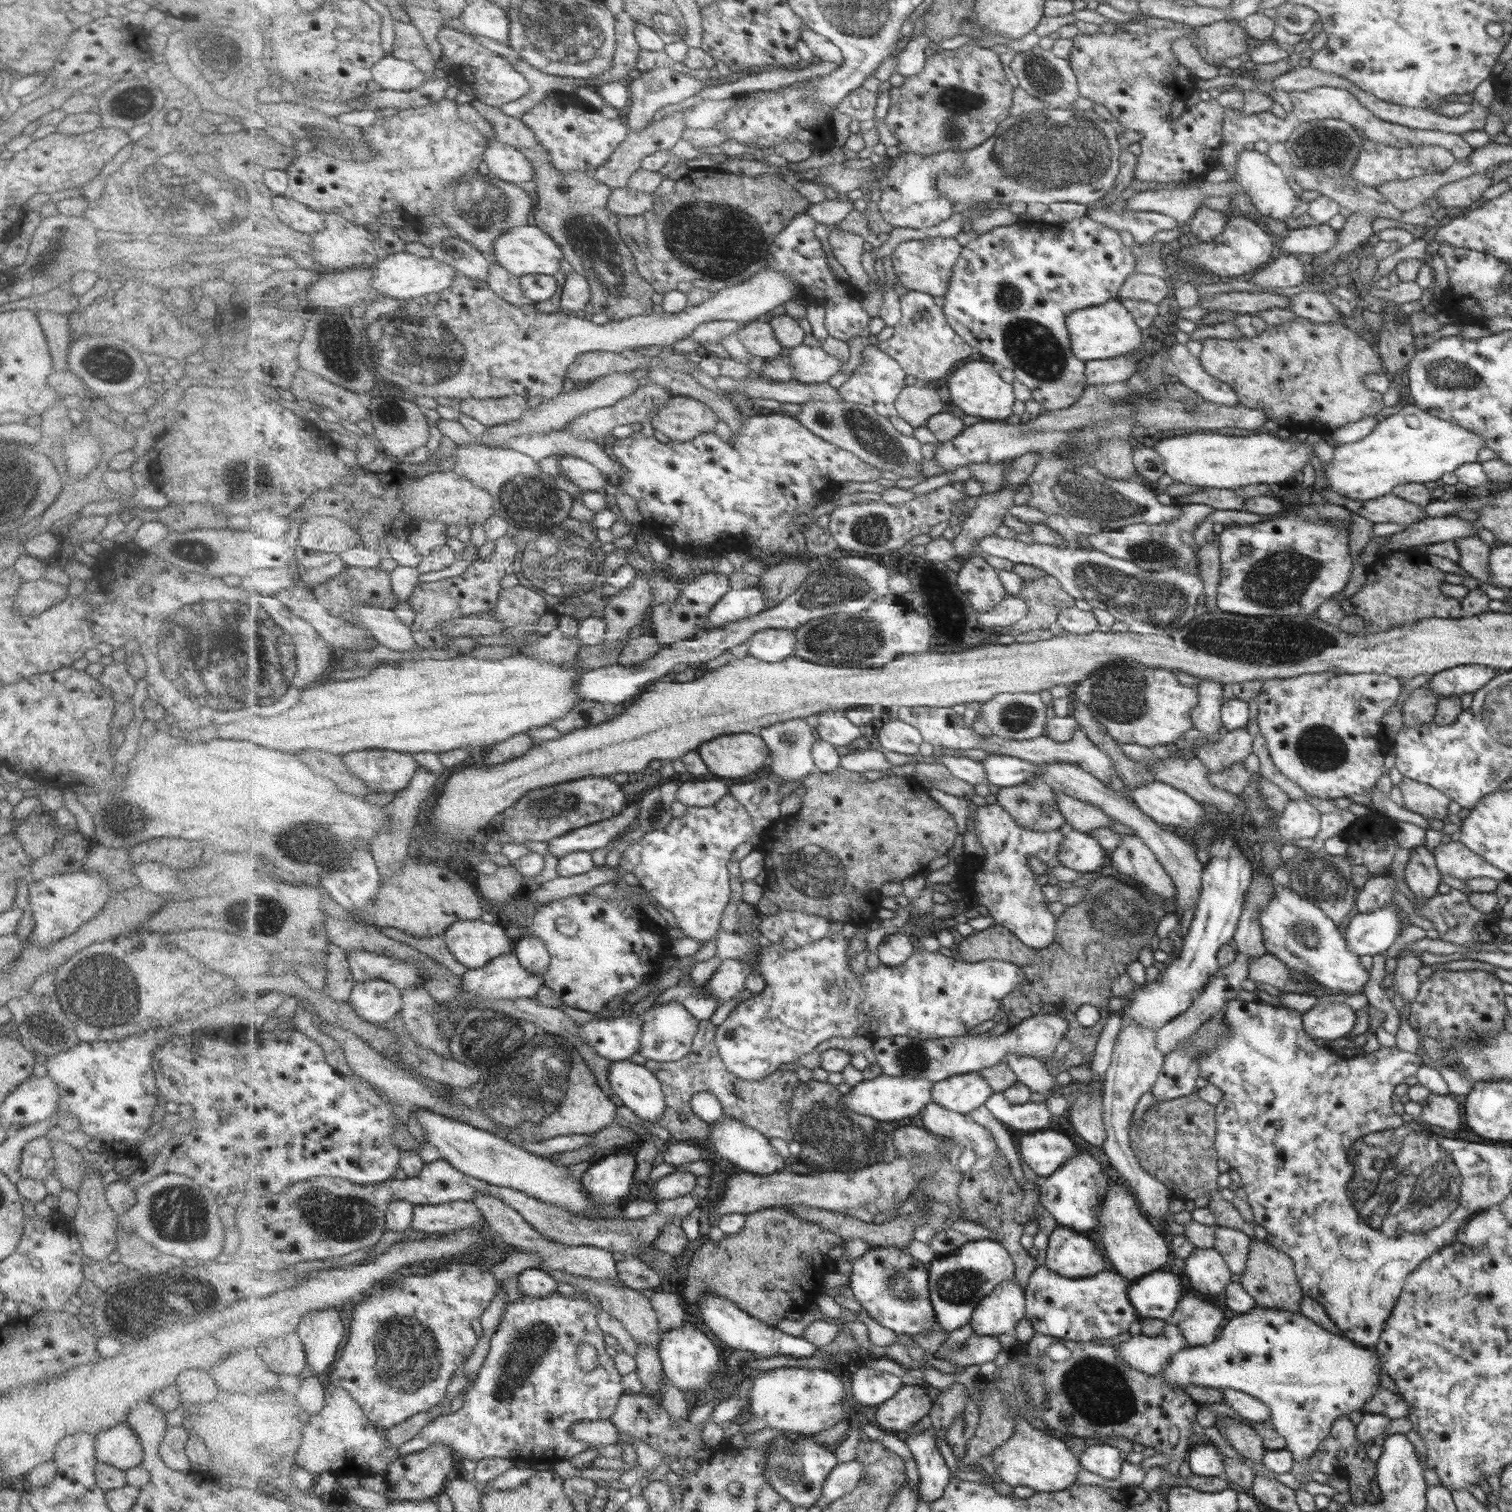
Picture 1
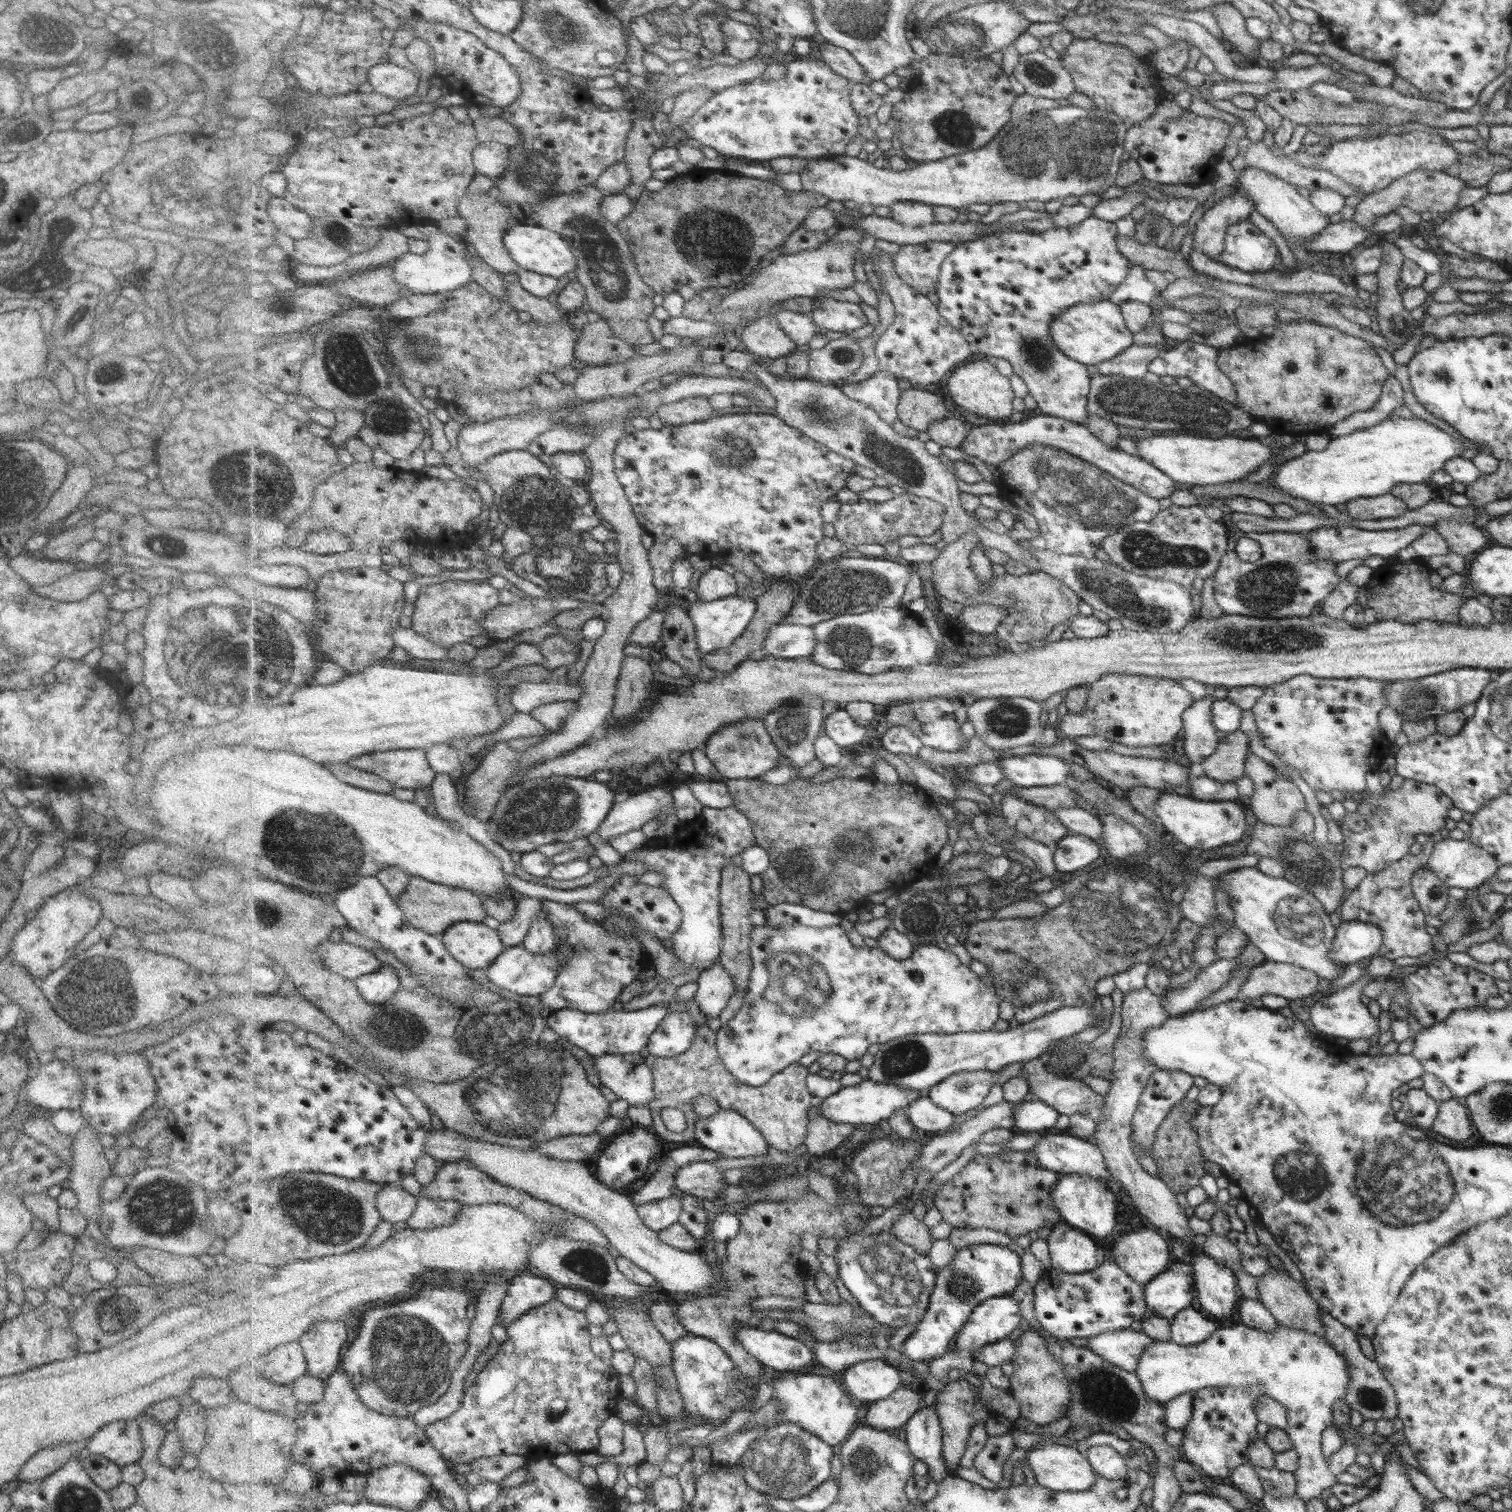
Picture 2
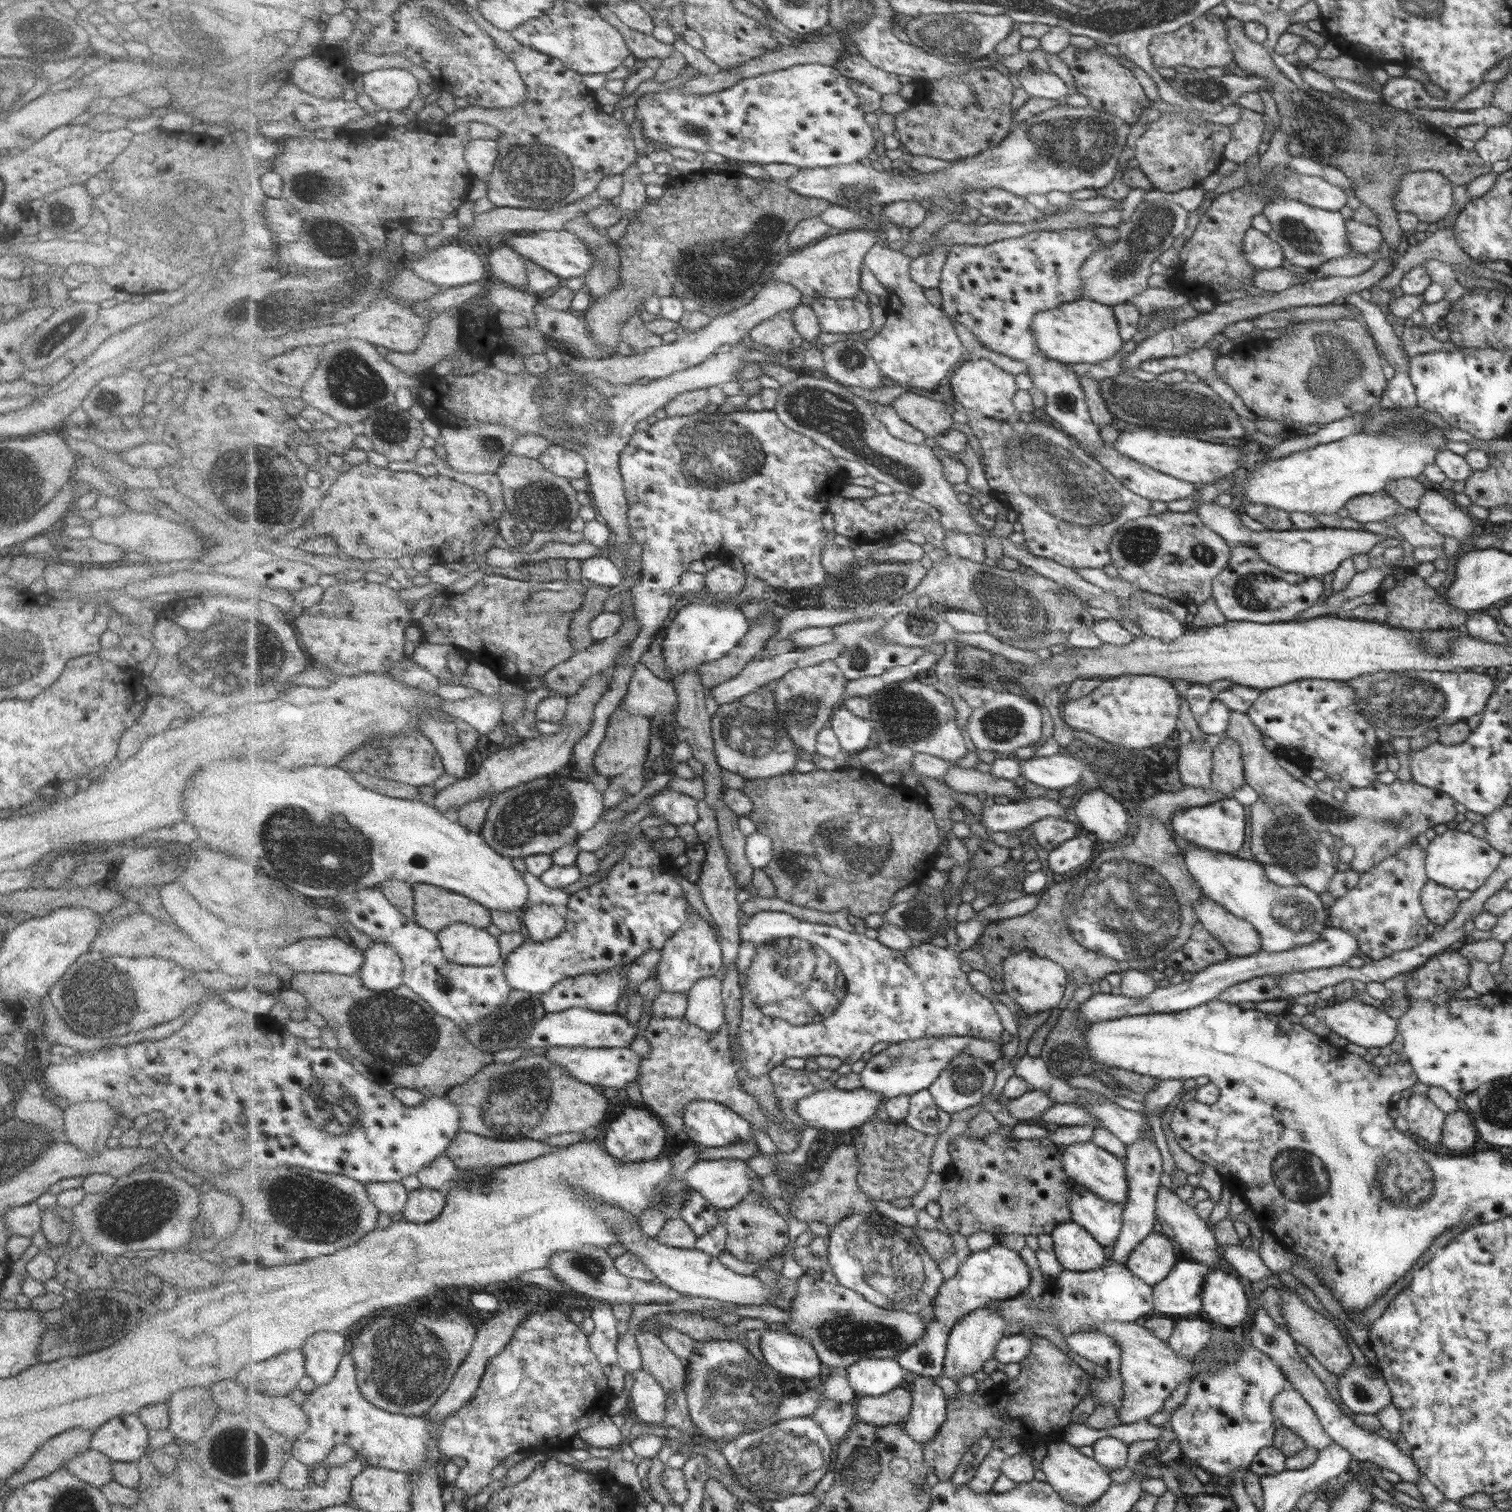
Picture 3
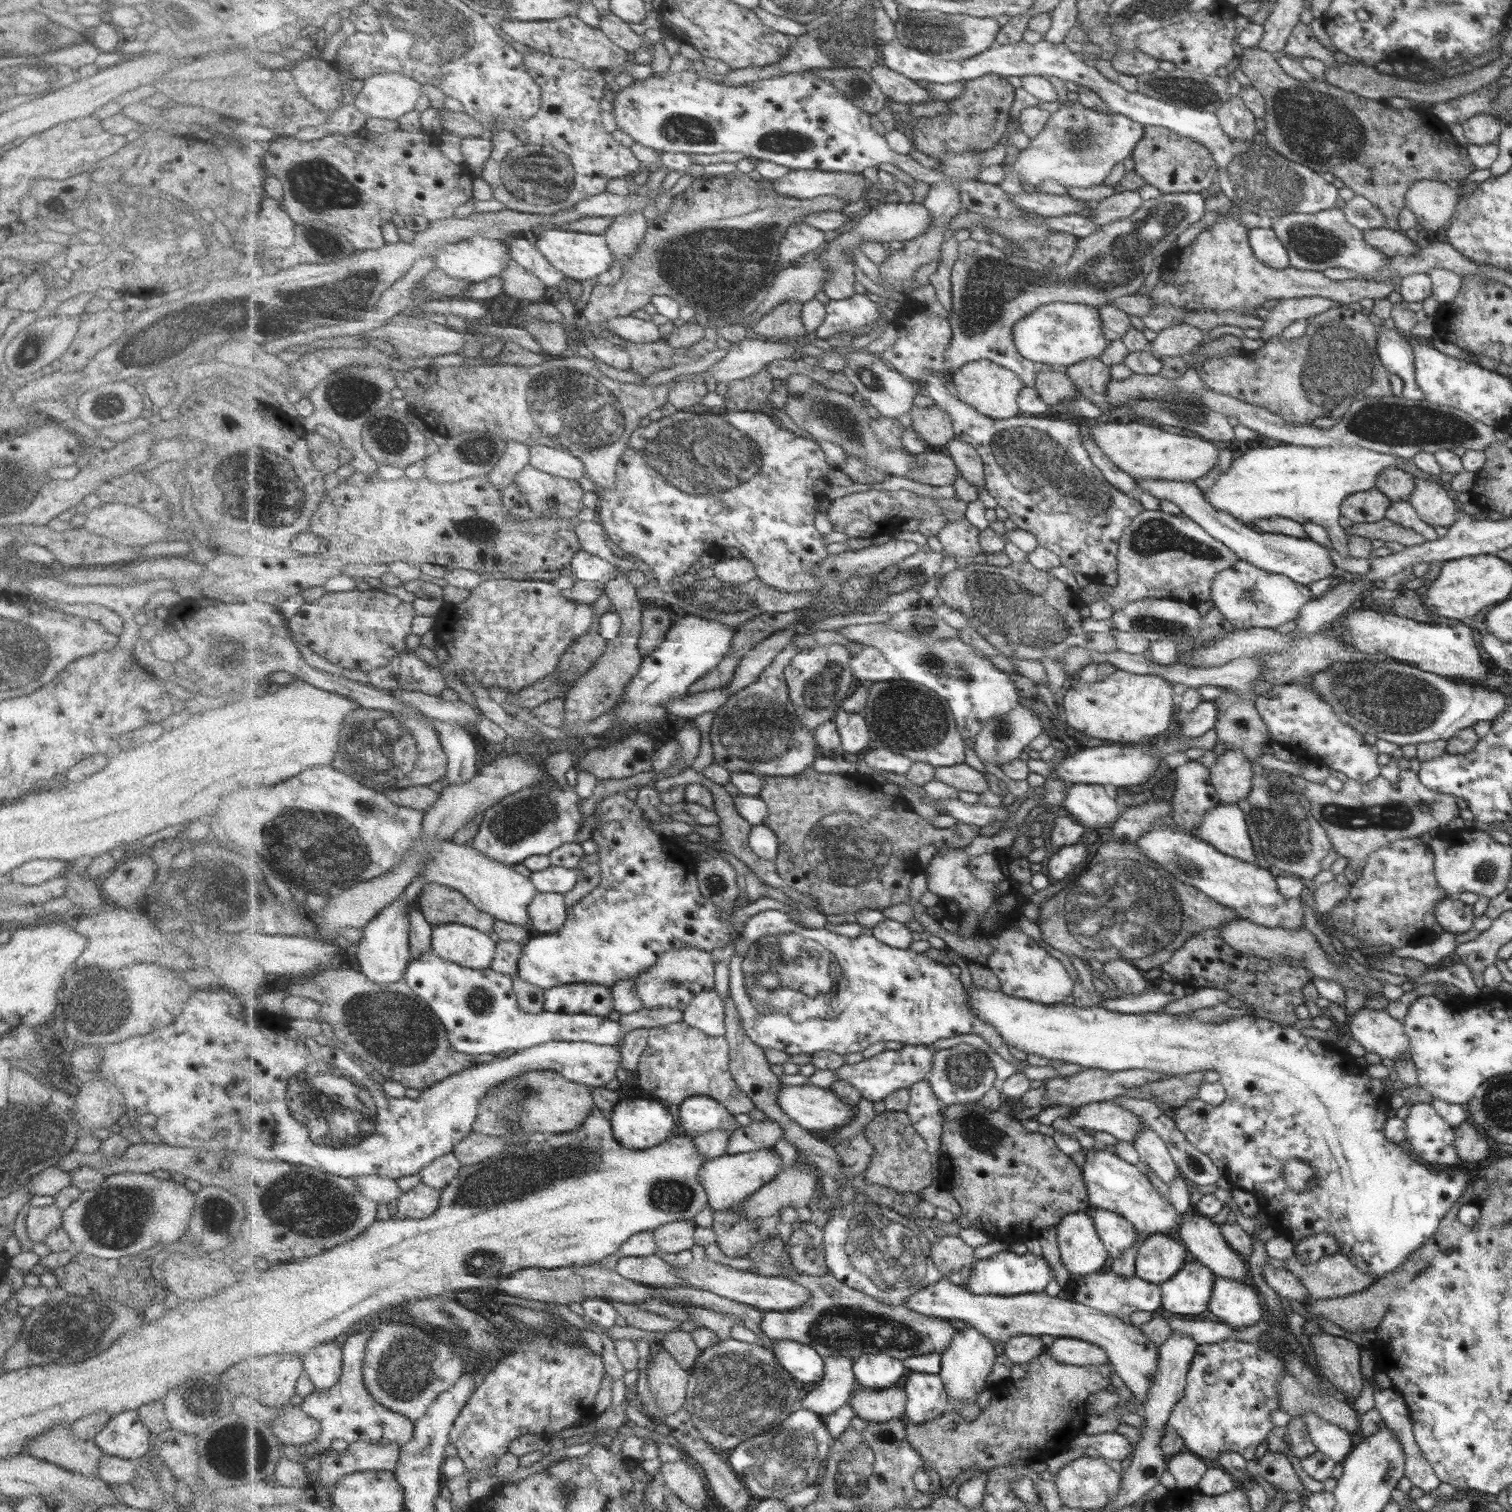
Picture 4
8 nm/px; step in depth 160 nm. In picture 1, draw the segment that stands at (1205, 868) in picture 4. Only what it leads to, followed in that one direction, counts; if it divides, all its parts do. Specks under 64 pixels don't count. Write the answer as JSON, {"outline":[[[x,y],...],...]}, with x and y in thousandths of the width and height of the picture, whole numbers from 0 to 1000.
{"outline":[[[843,583],[841,585],[843,587],[842,595],[833,602],[838,630],[846,634],[853,641],[863,643],[876,653],[890,657],[901,657],[906,649],[906,643],[899,637],[899,631],[892,628],[884,611],[870,597],[861,594],[854,587]]]}

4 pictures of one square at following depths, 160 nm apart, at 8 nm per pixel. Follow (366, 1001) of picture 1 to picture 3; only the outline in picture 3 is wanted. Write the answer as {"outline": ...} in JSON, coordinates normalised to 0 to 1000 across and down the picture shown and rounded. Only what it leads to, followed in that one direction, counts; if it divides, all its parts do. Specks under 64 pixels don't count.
{"outline":[[[249,622],[248,624],[241,629],[243,636],[241,640],[239,640],[238,645],[245,655],[260,655],[268,651],[268,636],[263,628],[257,624],[258,623],[255,623],[255,622]]]}

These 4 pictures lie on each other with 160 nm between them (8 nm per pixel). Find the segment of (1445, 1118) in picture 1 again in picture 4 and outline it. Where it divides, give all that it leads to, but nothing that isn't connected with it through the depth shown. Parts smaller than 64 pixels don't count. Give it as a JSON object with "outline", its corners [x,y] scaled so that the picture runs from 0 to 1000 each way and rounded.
{"outline":[[[971,741],[965,743],[962,747],[962,759],[965,765],[970,769],[979,769],[985,765],[987,755],[983,755],[978,747],[971,743]]]}

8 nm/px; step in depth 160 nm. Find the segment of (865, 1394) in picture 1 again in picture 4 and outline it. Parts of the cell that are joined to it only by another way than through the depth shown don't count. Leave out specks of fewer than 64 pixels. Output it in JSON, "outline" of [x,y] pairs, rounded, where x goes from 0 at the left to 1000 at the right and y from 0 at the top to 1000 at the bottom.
{"outline":[[[587,896],[572,896],[565,901],[565,908],[569,916],[585,919],[594,916],[599,910],[599,901]]]}

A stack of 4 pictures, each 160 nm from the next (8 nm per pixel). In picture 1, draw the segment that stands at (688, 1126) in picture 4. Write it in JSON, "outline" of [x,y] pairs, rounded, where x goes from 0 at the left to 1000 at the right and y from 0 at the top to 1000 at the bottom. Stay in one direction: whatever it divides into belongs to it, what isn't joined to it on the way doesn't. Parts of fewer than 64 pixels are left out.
{"outline":[[[479,739],[472,745],[472,751],[470,751],[470,754],[471,758],[474,759],[479,767],[483,767],[492,775],[502,776],[503,778],[511,778],[514,775],[522,774],[522,772],[520,771],[521,766],[519,766],[511,758],[509,753],[493,742]]]}

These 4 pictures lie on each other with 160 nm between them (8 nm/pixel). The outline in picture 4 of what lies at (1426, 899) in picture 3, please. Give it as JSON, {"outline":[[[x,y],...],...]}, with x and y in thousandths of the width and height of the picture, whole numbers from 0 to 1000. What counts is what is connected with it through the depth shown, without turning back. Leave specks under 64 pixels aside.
{"outline":[[[954,593],[949,598],[949,605],[953,614],[962,618],[971,616],[976,607],[974,599],[970,599],[968,596],[959,595],[959,593]]]}

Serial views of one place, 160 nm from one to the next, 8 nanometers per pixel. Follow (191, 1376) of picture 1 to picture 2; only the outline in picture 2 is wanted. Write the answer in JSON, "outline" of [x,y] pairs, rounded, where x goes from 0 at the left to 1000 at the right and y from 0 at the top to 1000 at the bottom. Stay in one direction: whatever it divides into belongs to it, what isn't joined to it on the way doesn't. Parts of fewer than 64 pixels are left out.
{"outline":[[[140,910],[130,911],[122,923],[135,931],[150,929],[153,926],[153,918],[151,913],[144,913]]]}

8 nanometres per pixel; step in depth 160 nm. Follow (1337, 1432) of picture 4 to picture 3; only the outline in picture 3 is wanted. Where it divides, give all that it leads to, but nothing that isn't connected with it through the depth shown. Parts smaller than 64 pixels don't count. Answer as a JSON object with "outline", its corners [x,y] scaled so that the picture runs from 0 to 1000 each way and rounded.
{"outline":[[[852,917],[850,919],[847,920],[841,925],[840,930],[841,937],[844,939],[847,939],[849,944],[852,944],[852,946],[854,946],[856,948],[858,948],[862,953],[864,957],[868,957],[874,960],[880,954],[882,954],[882,952],[880,952],[880,951],[876,947],[870,935],[862,925],[861,925],[861,923],[858,919]]]}

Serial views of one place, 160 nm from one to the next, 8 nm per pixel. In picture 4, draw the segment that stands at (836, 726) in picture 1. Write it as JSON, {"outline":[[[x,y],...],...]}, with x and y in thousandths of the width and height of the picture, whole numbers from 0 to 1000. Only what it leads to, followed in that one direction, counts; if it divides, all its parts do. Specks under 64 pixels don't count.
{"outline":[[[557,468],[552,477],[554,479],[557,487],[557,497],[569,499],[577,491],[577,483],[574,476],[569,472],[563,472]]]}

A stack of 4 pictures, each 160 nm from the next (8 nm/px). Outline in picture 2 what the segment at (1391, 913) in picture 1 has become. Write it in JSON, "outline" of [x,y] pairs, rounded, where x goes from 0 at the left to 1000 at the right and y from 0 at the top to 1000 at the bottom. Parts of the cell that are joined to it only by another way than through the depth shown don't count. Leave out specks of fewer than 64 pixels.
{"outline":[[[899,609],[888,610],[882,622],[882,627],[879,628],[879,633],[888,638],[899,637],[902,634],[907,634],[912,631],[914,624],[915,616],[911,611]]]}

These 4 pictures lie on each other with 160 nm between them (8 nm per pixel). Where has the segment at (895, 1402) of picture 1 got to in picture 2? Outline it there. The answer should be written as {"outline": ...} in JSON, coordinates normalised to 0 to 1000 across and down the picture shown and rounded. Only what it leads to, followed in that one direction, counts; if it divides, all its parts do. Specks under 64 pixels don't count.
{"outline":[[[596,917],[589,925],[577,928],[573,942],[581,946],[597,948],[597,945],[611,931],[610,923]]]}

